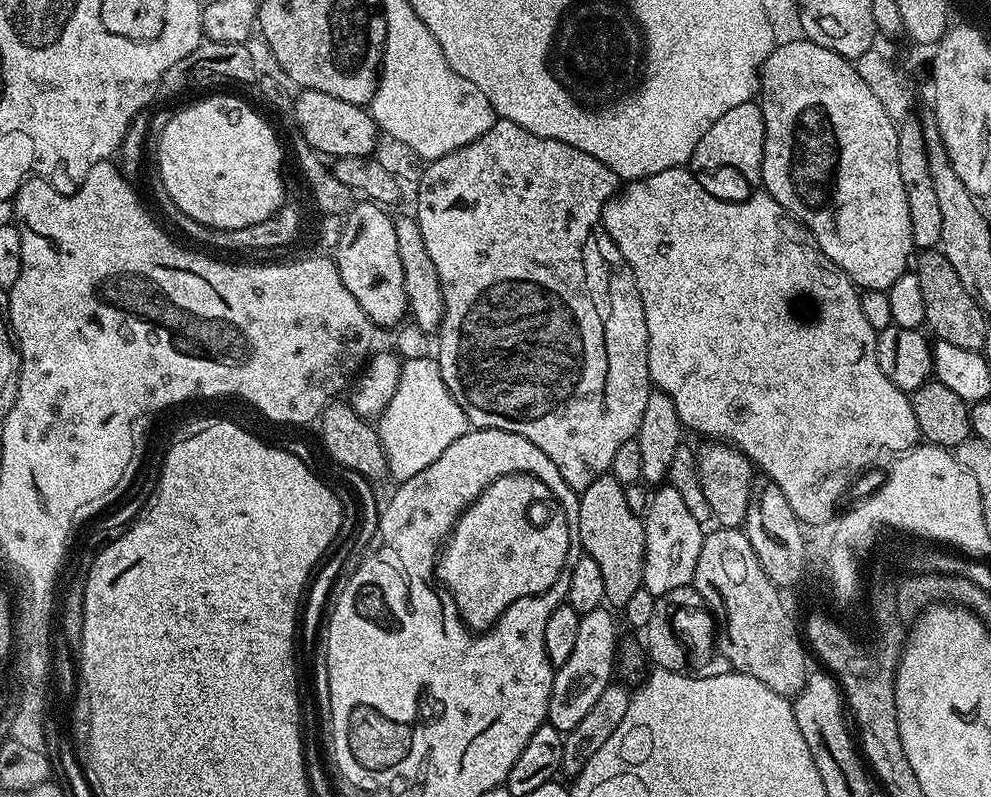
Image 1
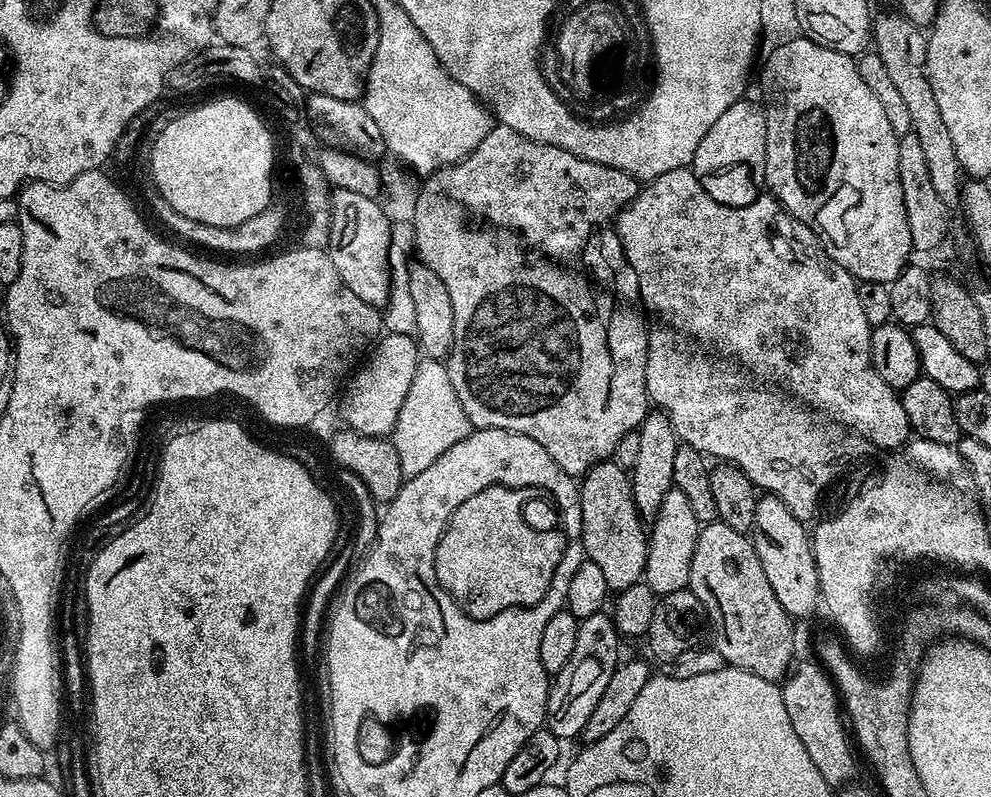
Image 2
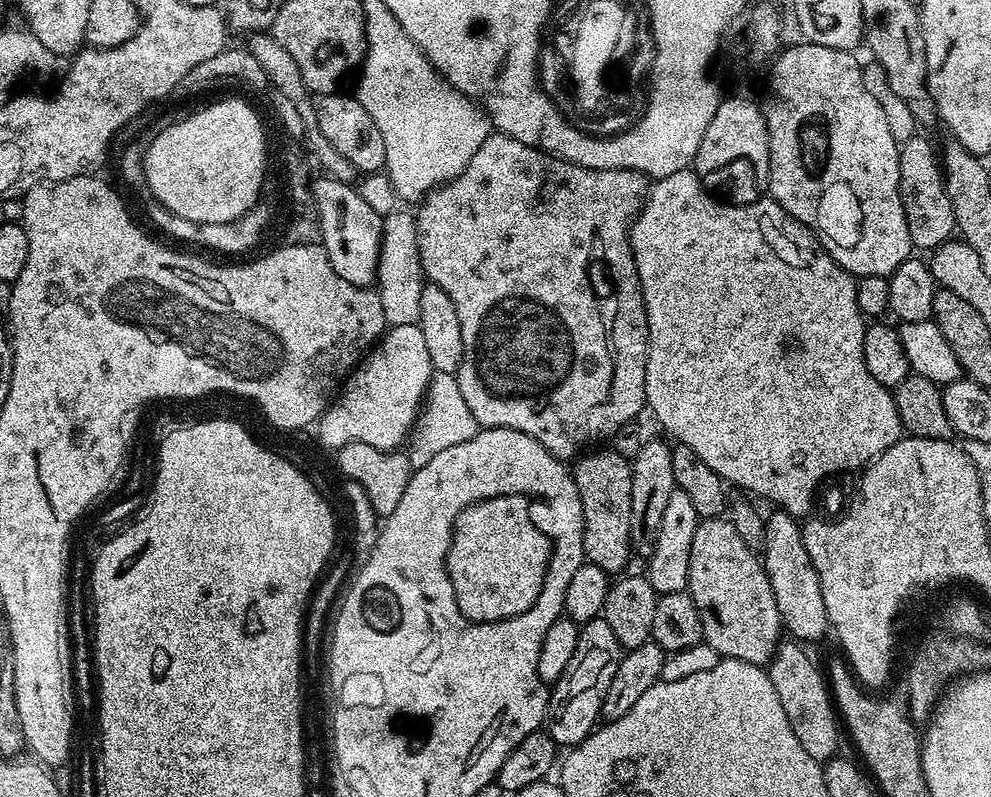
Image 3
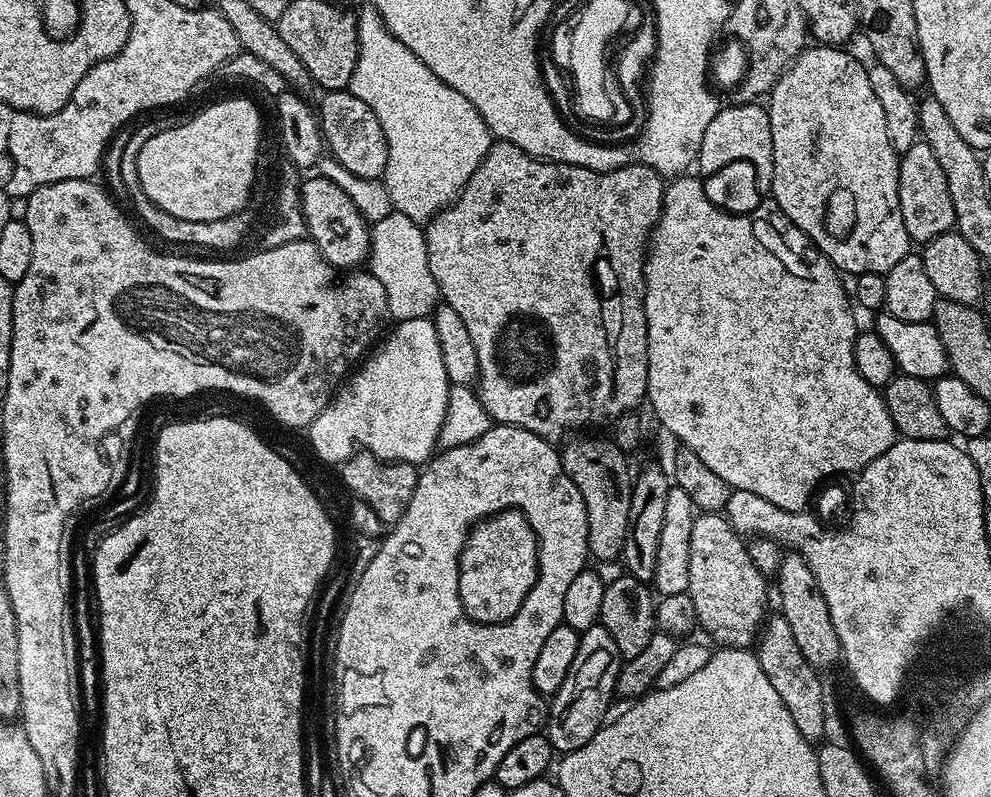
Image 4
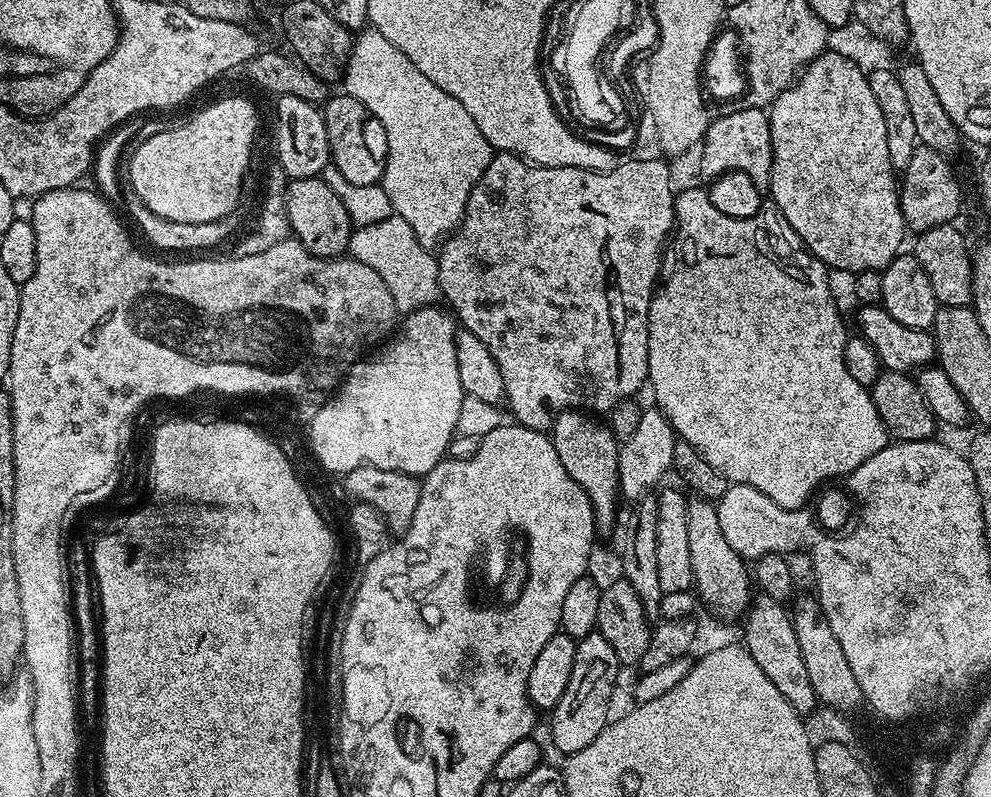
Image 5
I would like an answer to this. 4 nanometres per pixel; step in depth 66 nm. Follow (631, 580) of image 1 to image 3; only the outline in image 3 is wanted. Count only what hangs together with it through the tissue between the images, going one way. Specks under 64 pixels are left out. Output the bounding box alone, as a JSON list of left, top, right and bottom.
[571,446,634,576]

